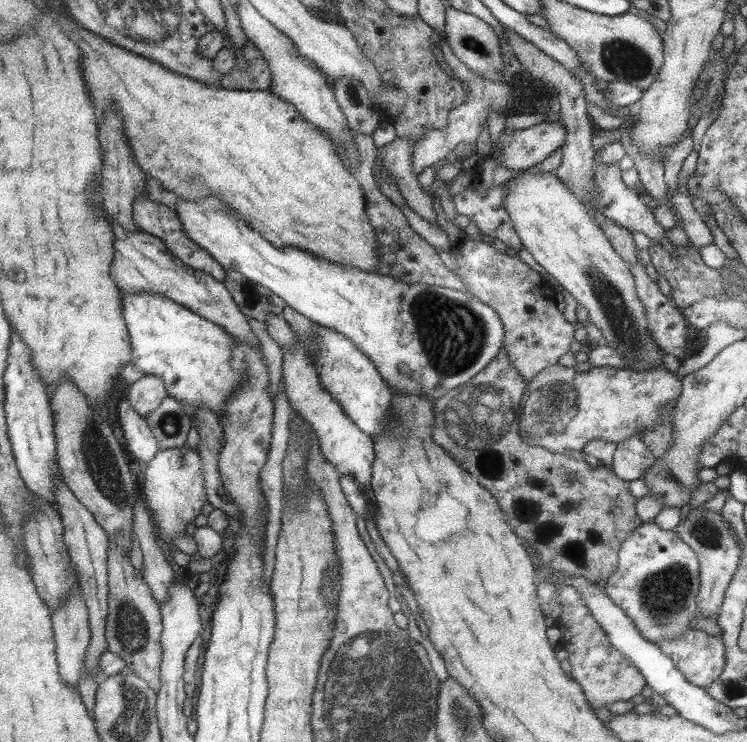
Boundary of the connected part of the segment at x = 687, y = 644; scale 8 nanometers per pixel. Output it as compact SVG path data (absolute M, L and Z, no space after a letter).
M685 629L676 638L661 640L656 645L664 656L670 658L674 668L691 684L698 685L698 688L704 689L704 686L715 682L718 675L722 672L724 647L720 637L708 636L703 631L696 629Z

